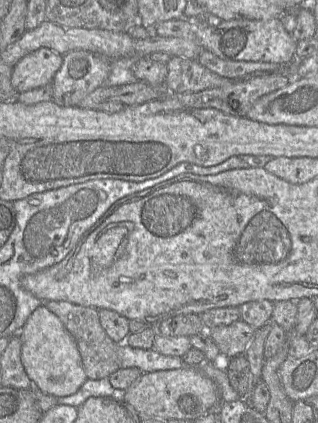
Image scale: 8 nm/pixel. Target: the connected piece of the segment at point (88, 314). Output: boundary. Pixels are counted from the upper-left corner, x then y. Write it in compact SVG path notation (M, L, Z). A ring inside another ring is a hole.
M48 301L44 306L54 313L77 343L86 376L92 380L108 378L120 369L117 344L108 336L100 324L98 309L77 305L67 301Z

